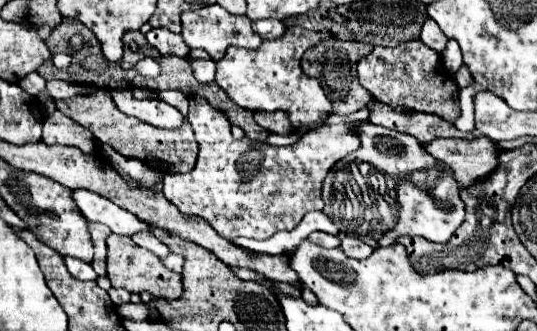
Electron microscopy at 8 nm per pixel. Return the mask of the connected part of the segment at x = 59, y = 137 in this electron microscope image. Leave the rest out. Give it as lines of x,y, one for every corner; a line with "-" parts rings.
55,112
53,116
47,116
43,120
43,142
47,144
71,144
83,150
85,154
97,152
97,142
93,142
93,134
83,128
81,124
73,122
71,118
63,116
61,112

